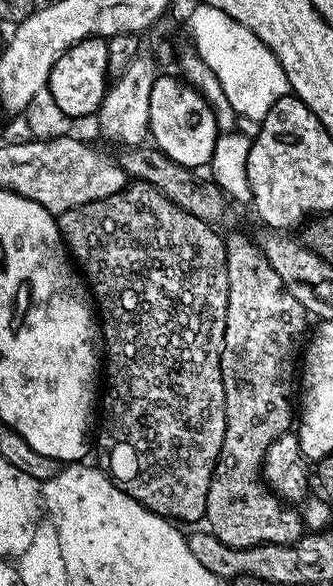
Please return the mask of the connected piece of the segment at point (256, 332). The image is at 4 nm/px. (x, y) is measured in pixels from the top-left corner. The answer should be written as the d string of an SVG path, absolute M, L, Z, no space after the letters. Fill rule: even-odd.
M227 235L225 239L227 245L227 272L229 273L229 309L227 310L227 320L225 321L225 337L223 338L223 352L221 353L221 377L225 385L225 409L227 410L227 428L225 429L225 441L221 445L221 453L217 465L213 469L213 477L209 481L209 493L207 494L207 514L205 516L206 530L230 547L256 547L266 543L276 543L277 545L296 544L305 534L305 524L303 516L294 506L288 505L274 491L268 489L264 484L263 458L266 451L281 436L290 432L293 427L293 403L291 398L297 395L297 364L301 359L301 348L305 343L305 336L309 331L309 316L306 309L285 289L281 277L277 277L277 272L271 268L265 253L259 248L258 242L247 235Z

